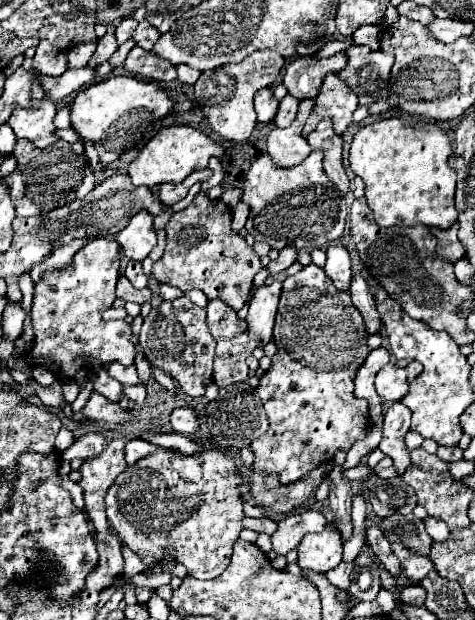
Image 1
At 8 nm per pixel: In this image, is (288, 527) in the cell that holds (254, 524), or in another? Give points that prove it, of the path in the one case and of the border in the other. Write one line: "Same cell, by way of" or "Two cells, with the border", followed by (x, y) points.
Two cells, with the border (270, 535), (274, 534), (277, 531), (278, 520)

